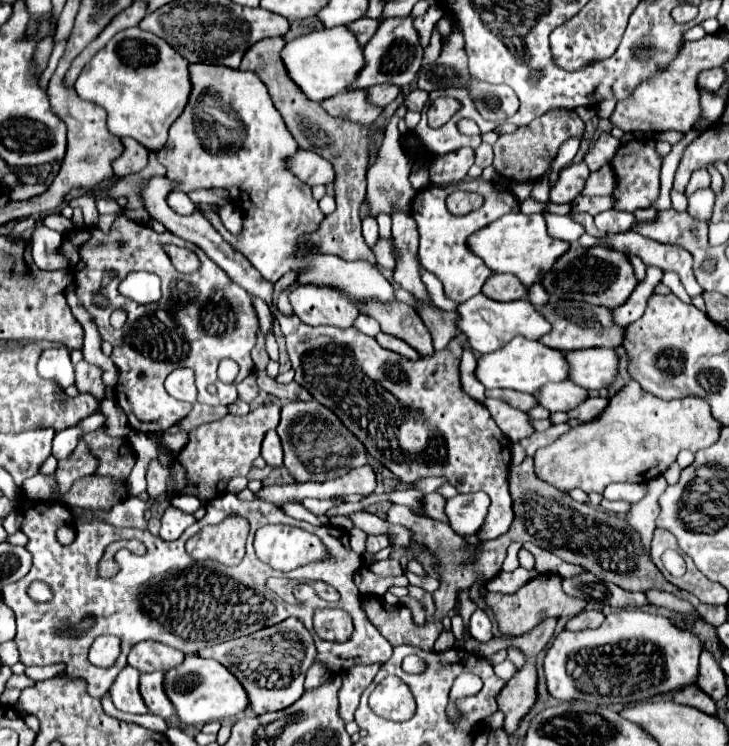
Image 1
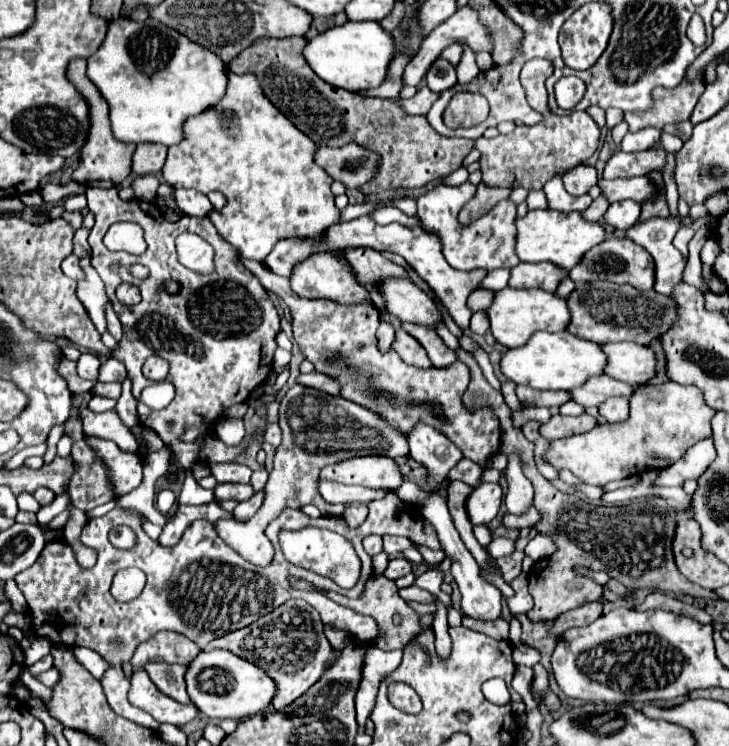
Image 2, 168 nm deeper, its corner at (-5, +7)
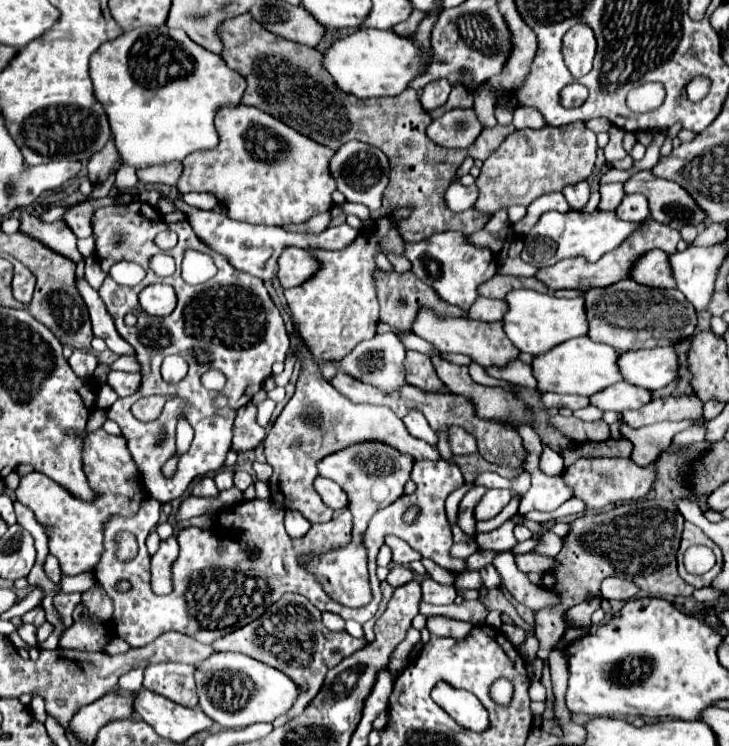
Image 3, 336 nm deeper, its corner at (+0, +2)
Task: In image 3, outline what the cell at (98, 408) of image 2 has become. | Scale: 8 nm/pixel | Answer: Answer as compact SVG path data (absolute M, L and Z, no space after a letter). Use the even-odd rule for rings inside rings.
M103 384L103 386L99 388L99 406L101 406L101 408L107 410L117 398L119 398L119 396L115 394L113 388L109 388L109 384Z

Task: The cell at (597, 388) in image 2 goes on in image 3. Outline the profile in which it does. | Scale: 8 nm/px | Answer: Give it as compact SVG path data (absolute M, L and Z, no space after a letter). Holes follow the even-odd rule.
M629 382L613 384L611 388L605 388L597 396L591 396L591 404L601 410L613 410L613 412L625 412L641 408L643 404L649 404L651 392L647 388L633 386Z

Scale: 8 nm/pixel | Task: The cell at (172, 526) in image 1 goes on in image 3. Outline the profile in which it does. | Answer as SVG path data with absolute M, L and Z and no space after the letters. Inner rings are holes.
M171 536L161 542L157 554L151 558L151 586L155 594L165 596L167 592L173 590L171 566L173 560L177 560L177 556L179 556L179 546L175 536Z

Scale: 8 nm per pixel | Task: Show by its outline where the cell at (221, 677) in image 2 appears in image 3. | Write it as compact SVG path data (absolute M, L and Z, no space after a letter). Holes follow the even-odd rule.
M215 652L195 672L201 710L223 728L245 728L255 722L273 722L293 708L299 688L279 672L259 660L239 652Z

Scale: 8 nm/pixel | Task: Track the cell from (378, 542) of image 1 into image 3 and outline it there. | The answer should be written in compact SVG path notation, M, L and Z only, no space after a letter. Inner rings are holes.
M387 536L387 538L385 538L385 544L393 550L393 562L395 562L395 564L407 566L407 564L411 564L411 562L415 562L415 560L421 560L421 554L415 552L407 542L403 542L403 540L397 538L397 536Z

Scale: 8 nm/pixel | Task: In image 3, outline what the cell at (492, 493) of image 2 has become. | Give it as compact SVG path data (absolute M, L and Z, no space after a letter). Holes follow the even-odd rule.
M489 490L483 500L477 504L475 508L475 518L477 520L489 520L493 516L497 516L511 500L511 492L509 490Z

